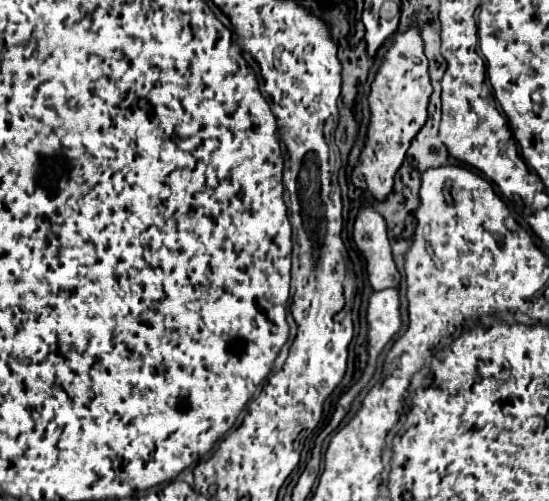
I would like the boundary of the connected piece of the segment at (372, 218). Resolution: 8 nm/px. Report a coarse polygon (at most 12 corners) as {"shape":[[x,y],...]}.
{"shape":[[360,209],[352,239],[372,291],[398,287],[386,221]]}

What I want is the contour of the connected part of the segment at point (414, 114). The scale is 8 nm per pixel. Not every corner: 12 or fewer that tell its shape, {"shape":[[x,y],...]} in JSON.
{"shape":[[416,25],[396,33],[370,85],[352,183],[376,201],[432,95]]}

